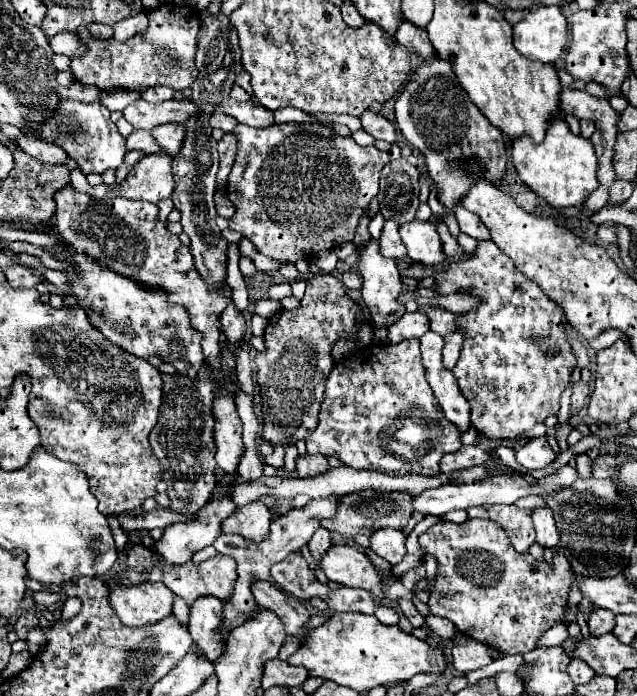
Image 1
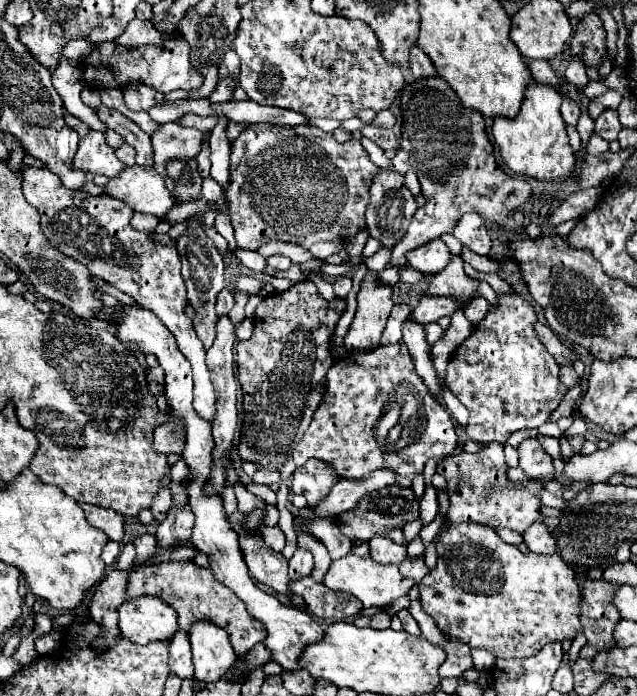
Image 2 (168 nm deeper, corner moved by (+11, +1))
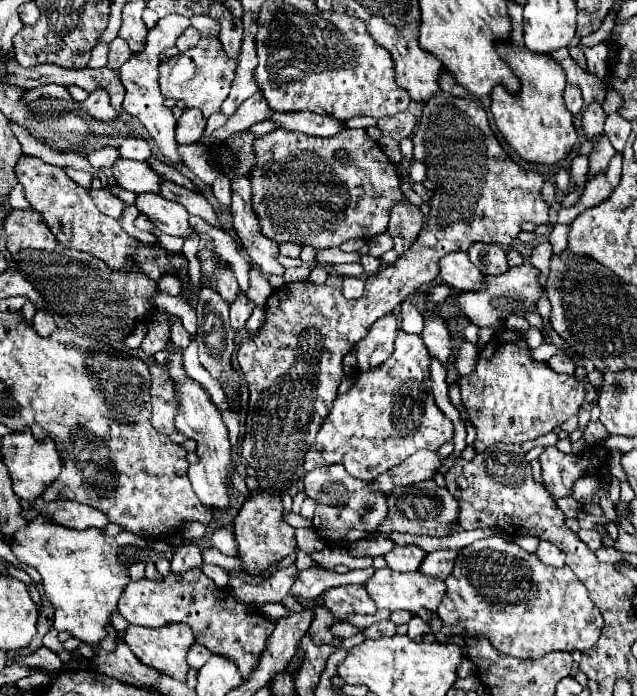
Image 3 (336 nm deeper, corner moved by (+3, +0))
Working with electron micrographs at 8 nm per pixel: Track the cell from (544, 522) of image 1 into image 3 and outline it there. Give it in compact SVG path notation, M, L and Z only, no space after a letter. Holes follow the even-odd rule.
M541 540L539 548L537 548L537 556L539 556L539 560L543 564L559 566L559 568L565 566L565 554L557 546L553 546L551 542L547 542L547 540Z

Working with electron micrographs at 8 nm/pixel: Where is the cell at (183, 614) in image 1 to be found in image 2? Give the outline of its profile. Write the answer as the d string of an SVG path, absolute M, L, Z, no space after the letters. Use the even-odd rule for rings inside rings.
M177 629L169 639L169 671L179 679L195 679L189 637L183 629Z

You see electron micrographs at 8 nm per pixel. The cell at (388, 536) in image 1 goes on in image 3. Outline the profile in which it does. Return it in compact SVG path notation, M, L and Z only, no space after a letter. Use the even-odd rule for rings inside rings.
M407 544L407 546L395 546L391 552L385 554L385 560L393 572L415 572L419 570L425 554L427 552L421 550L419 546Z

